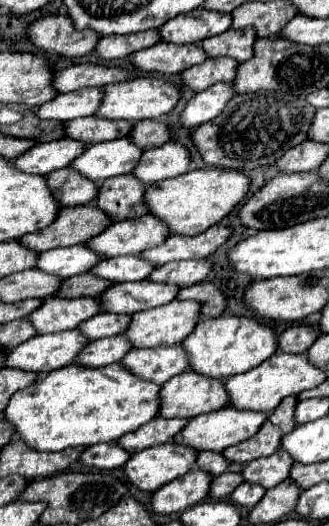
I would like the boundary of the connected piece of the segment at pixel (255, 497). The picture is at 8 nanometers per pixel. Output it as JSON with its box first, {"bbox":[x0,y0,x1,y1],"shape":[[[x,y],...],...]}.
{"bbox":[231,483,267,507],"shape":[[[243,483],[243,485],[239,485],[239,487],[235,489],[235,493],[231,495],[231,499],[233,499],[233,503],[239,505],[239,507],[255,507],[255,505],[263,499],[265,491],[267,491],[267,489],[261,487],[261,485]]]}

